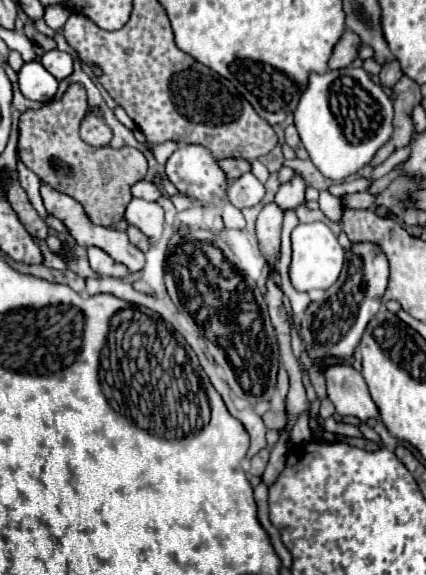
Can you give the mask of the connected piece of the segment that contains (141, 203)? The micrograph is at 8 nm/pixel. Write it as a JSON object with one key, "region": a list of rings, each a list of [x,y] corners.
{"region":[[[131,199],[125,211],[125,219],[129,221],[129,225],[139,227],[151,239],[151,245],[159,241],[163,233],[163,209],[157,201]]]}

